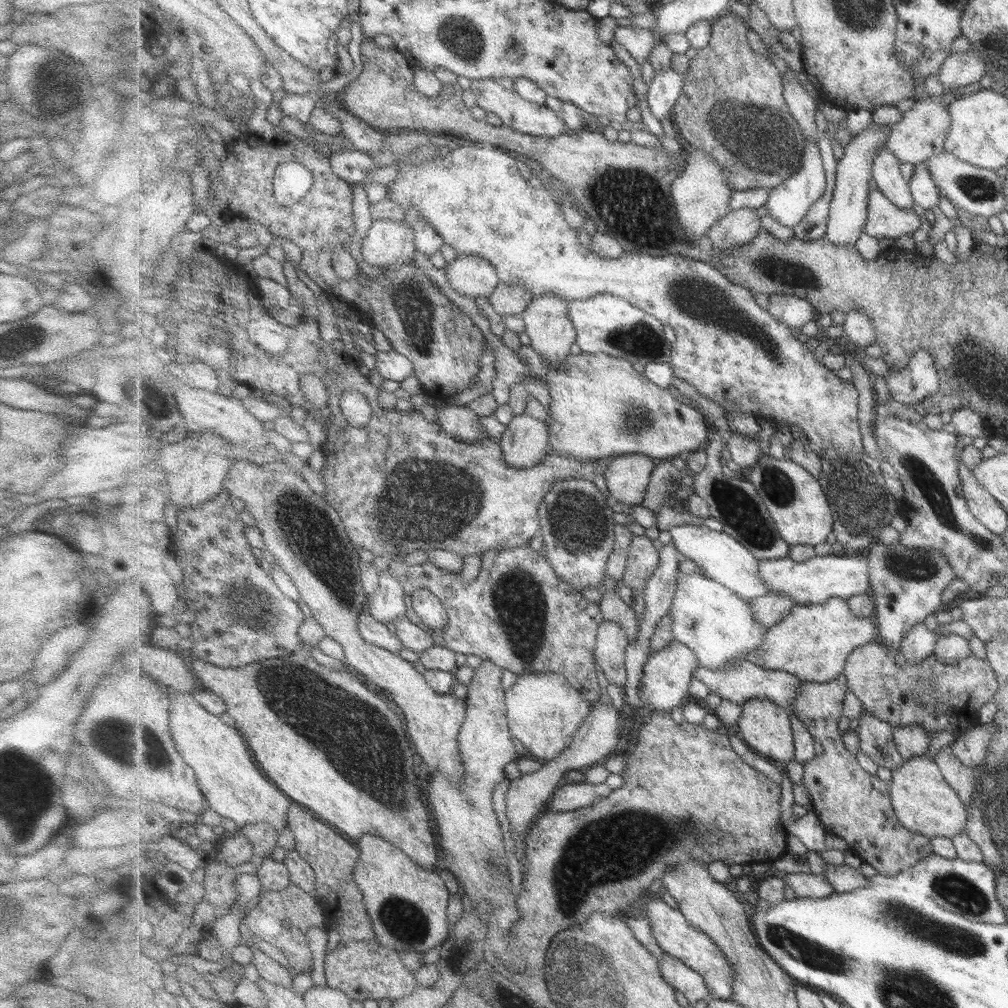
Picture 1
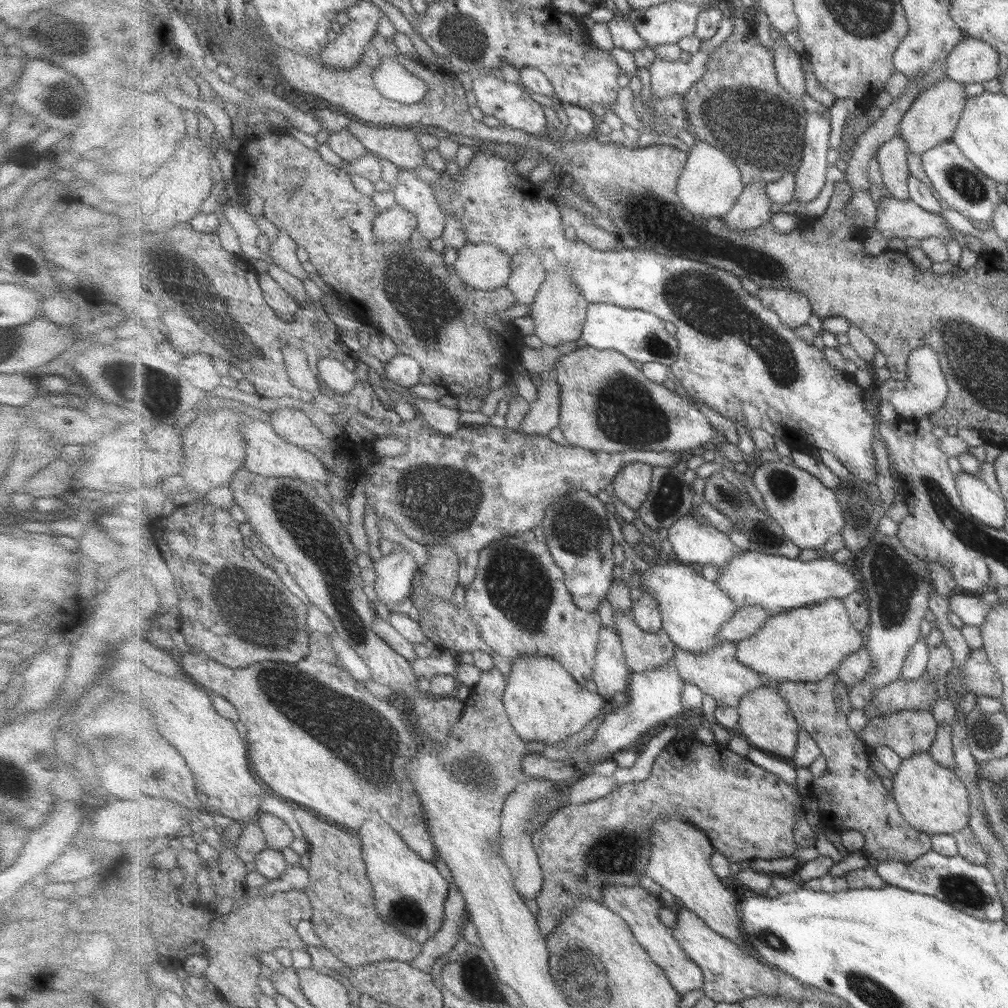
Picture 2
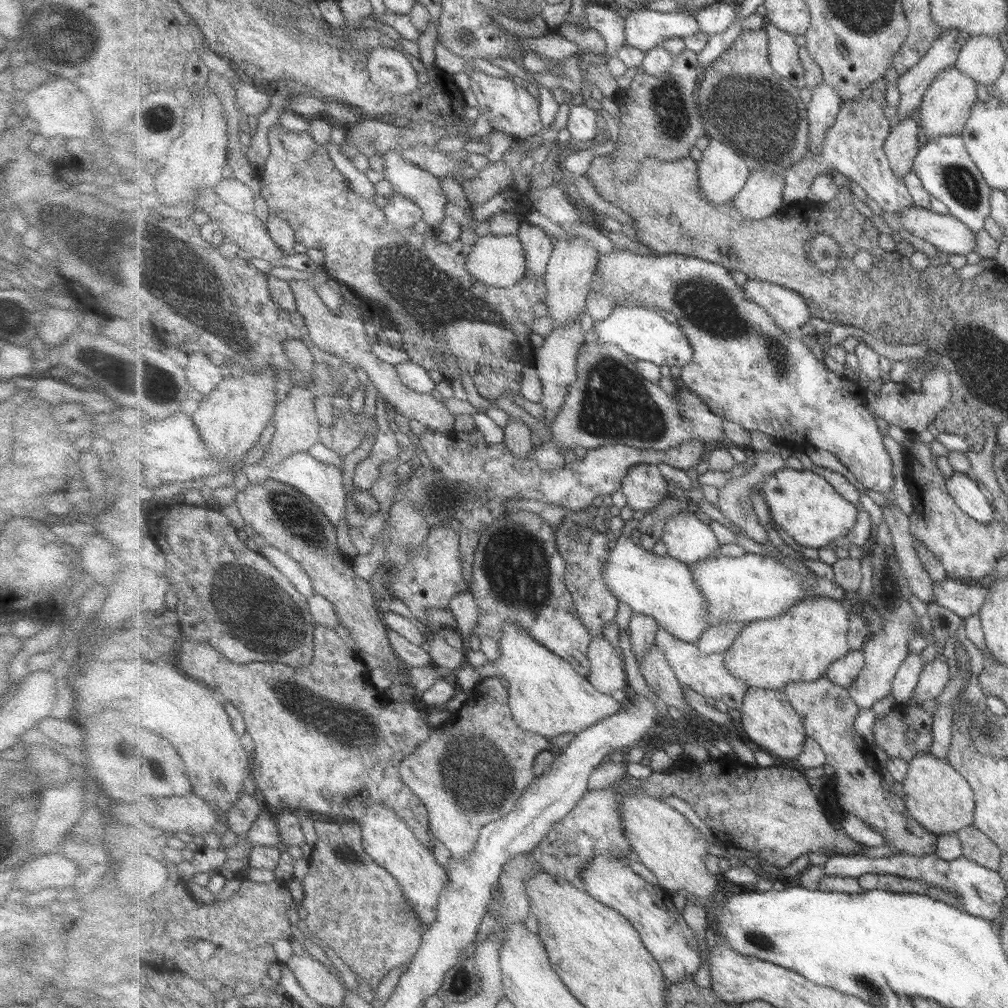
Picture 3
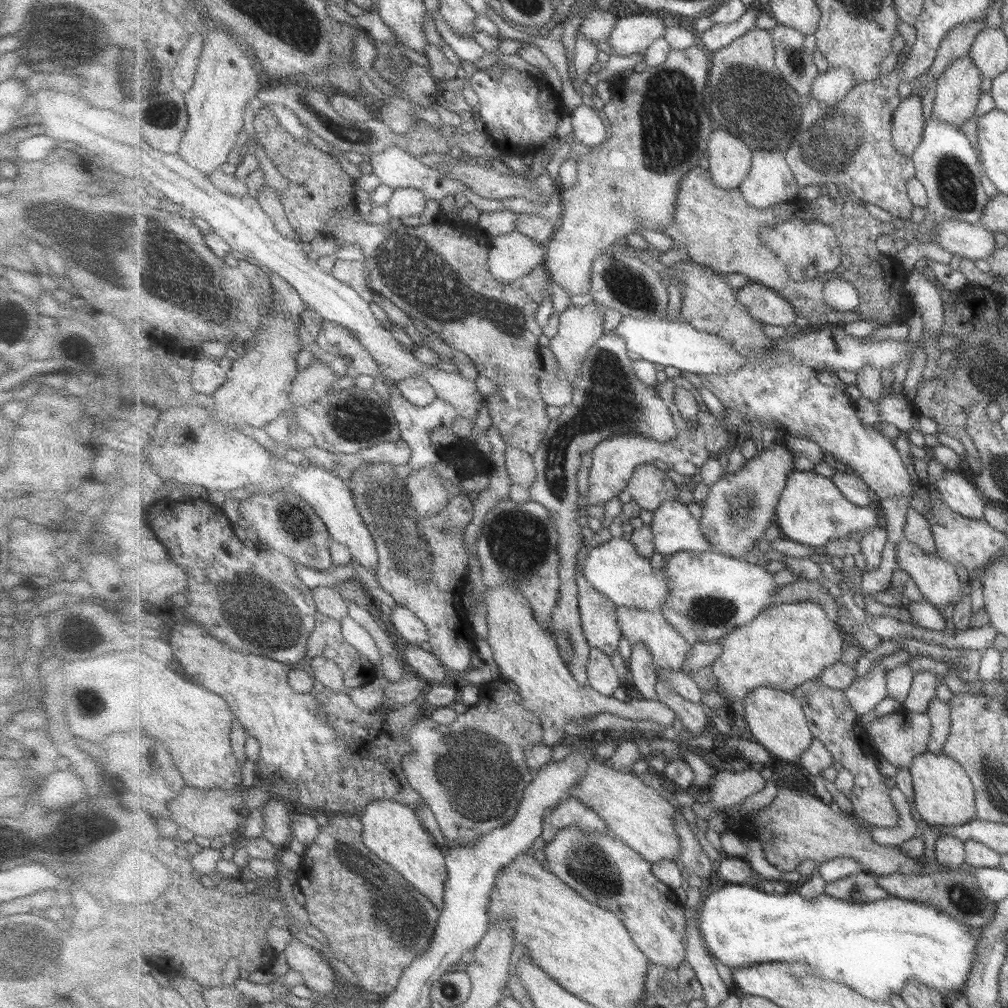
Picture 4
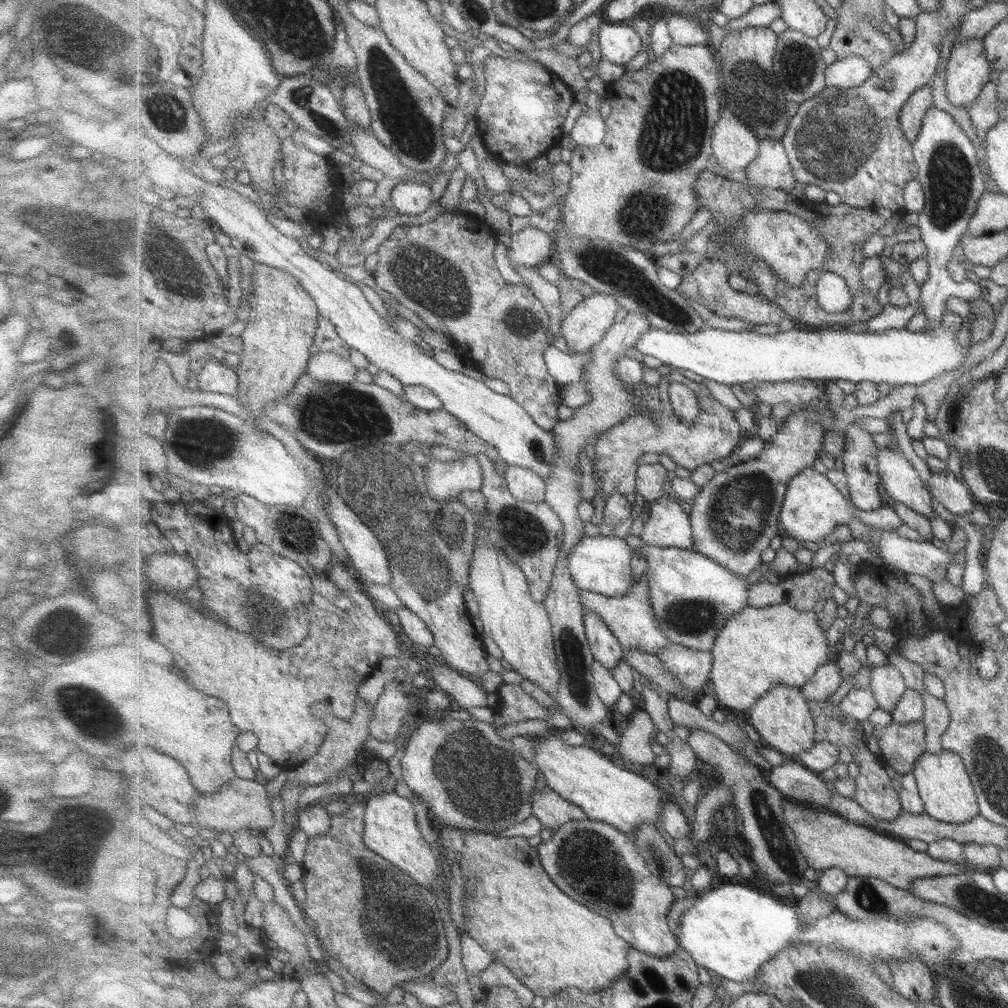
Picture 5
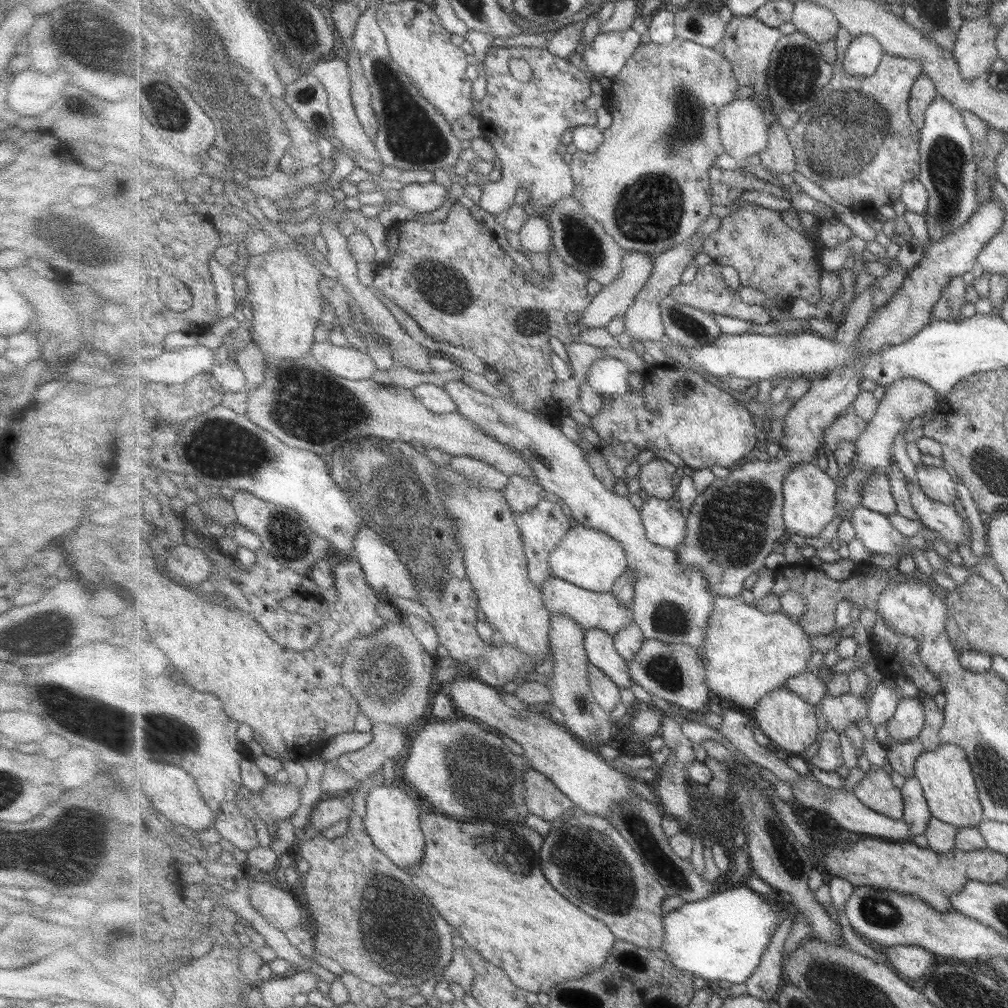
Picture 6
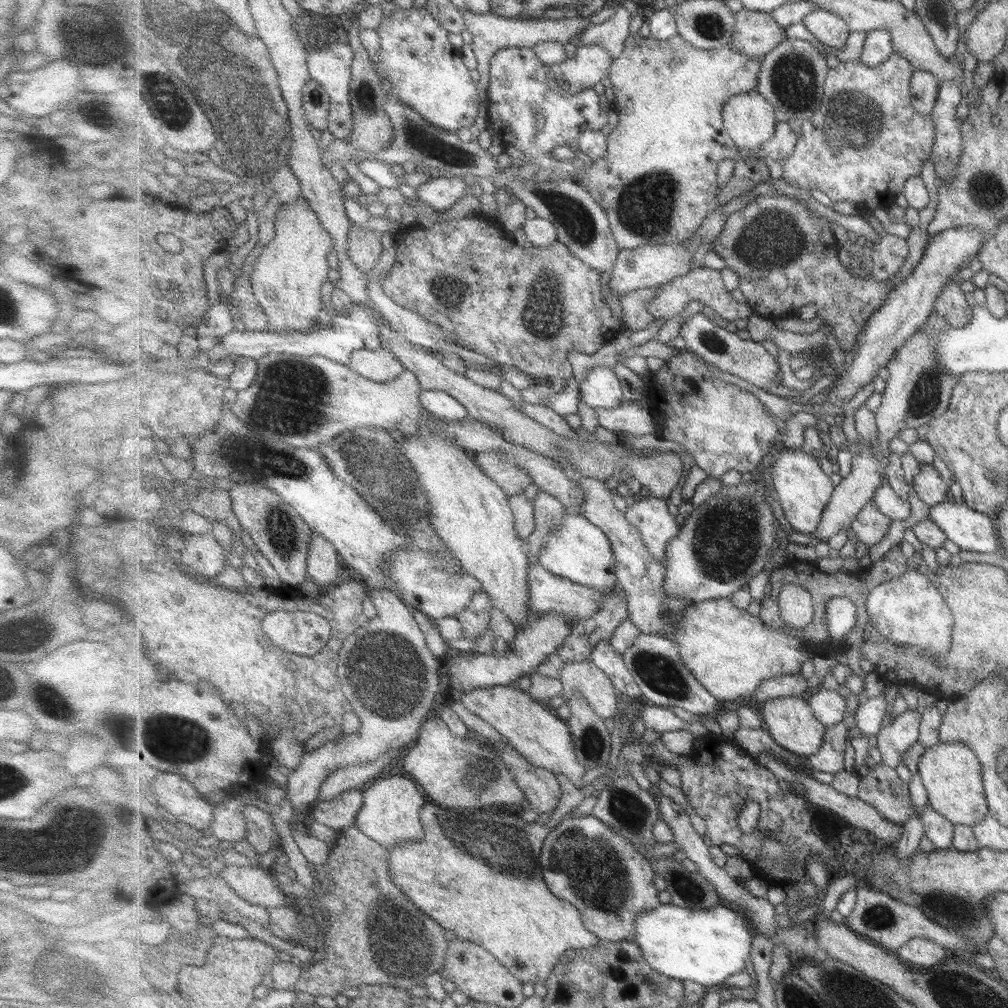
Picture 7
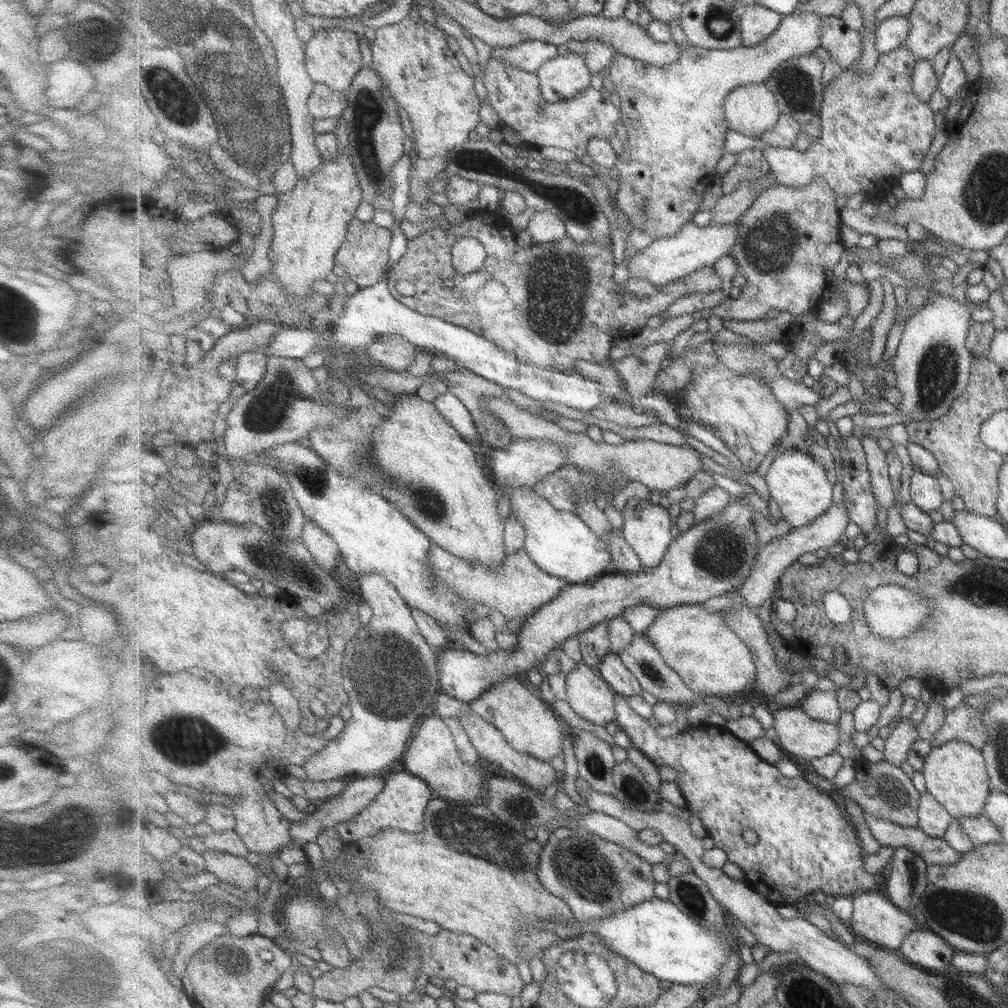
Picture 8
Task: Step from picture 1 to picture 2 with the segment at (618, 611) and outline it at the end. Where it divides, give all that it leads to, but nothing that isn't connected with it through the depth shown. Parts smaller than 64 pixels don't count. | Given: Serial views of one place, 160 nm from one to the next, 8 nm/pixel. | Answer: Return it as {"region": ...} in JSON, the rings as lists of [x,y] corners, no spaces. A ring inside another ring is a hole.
{"region":[[[632,610],[616,613],[616,628],[622,637],[626,663],[633,673],[643,674],[669,664],[676,653],[676,644],[661,628],[657,632],[643,630],[635,621]]]}

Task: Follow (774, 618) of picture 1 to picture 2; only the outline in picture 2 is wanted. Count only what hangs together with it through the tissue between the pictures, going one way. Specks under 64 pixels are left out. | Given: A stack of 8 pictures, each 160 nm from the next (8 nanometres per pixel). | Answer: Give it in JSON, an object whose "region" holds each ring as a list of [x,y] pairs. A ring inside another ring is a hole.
{"region":[[[746,606],[742,610],[735,611],[733,617],[722,626],[718,634],[718,644],[724,642],[741,642],[753,636],[771,617],[760,606]]]}

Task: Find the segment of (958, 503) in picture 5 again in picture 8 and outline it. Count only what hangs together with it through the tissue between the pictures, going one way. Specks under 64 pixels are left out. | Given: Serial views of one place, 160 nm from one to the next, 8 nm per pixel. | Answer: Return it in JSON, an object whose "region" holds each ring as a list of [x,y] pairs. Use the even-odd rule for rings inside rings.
{"region":[[[916,469],[910,478],[910,497],[911,502],[926,513],[940,510],[944,502],[937,477]]]}

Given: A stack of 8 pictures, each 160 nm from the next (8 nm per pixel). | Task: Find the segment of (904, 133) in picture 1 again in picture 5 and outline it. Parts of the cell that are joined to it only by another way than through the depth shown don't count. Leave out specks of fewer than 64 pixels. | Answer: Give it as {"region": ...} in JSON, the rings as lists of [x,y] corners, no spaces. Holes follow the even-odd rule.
{"region":[[[965,39],[953,44],[947,59],[945,88],[949,102],[967,108],[982,93],[993,72],[983,39]]]}

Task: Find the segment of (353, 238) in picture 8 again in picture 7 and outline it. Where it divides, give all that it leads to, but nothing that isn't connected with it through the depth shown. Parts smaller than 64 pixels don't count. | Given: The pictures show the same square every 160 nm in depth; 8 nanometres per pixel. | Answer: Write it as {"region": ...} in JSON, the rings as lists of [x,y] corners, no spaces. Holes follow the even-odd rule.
{"region":[[[352,224],[350,259],[363,272],[363,275],[375,270],[375,265],[377,265],[381,254],[383,254],[383,244],[381,244],[380,235],[373,231],[363,230],[363,228]]]}

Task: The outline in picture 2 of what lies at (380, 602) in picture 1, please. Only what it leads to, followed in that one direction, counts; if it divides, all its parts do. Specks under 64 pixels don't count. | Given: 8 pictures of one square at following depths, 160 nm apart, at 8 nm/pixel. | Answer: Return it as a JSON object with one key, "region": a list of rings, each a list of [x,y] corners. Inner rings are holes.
{"region":[[[397,543],[394,551],[373,562],[373,567],[377,600],[387,606],[397,604],[409,596],[414,586],[414,576],[421,566],[415,562],[411,552]]]}

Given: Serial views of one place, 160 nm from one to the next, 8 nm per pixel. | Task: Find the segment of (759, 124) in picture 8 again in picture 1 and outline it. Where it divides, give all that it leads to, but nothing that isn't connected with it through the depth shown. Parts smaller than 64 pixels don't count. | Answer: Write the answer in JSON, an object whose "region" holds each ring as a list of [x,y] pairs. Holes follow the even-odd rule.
{"region":[[[693,147],[686,157],[684,171],[672,184],[677,218],[679,224],[683,224],[683,232],[687,234],[687,240],[691,240],[693,244],[699,242],[715,224],[730,213],[733,193],[734,190],[730,187],[728,178],[723,174],[716,158],[704,150]]]}

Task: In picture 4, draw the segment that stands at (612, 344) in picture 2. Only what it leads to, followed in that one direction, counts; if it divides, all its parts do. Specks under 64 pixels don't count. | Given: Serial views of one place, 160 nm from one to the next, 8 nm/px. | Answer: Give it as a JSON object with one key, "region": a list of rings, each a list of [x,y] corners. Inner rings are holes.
{"region":[[[624,316],[613,329],[626,342],[627,350],[639,355],[640,359],[674,367],[683,372],[703,376],[704,374],[728,374],[749,365],[749,360],[739,354],[731,344],[719,335],[697,330],[689,323],[661,318],[633,318]]]}

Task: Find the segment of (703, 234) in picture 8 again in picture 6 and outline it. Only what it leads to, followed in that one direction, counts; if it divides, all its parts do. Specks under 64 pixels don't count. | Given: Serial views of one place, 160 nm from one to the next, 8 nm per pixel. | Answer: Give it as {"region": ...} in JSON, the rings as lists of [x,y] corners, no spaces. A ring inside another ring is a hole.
{"region":[[[631,251],[625,254],[625,266],[621,276],[611,284],[611,286],[602,287],[602,289],[592,298],[592,303],[587,308],[582,317],[582,327],[586,330],[591,328],[606,327],[611,321],[617,317],[622,317],[634,304],[638,295],[644,290],[644,287],[651,279],[652,271],[654,270],[655,256],[643,254],[637,251]]]}

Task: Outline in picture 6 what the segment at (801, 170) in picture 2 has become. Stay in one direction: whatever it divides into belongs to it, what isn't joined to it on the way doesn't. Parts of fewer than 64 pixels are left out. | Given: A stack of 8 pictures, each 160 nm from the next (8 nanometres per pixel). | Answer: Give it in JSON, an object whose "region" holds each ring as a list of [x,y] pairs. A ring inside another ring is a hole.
{"region":[[[874,36],[854,37],[845,51],[843,69],[855,76],[871,76],[877,72],[885,55],[885,49]]]}

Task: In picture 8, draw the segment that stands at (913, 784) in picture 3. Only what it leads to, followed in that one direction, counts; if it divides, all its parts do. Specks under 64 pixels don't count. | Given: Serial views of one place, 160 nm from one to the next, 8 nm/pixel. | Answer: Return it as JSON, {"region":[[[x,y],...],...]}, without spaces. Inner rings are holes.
{"region":[[[952,741],[932,748],[931,755],[925,760],[922,774],[926,780],[926,791],[957,820],[961,817],[981,815],[993,792],[982,750],[967,742]]]}

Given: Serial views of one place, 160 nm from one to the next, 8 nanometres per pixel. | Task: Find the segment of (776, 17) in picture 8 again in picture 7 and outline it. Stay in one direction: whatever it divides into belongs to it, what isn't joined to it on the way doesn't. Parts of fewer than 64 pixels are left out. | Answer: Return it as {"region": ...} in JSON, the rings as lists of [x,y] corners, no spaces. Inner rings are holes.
{"region":[[[741,9],[736,19],[738,22],[730,46],[752,59],[763,60],[766,54],[789,38],[785,27],[775,22],[771,13]]]}

